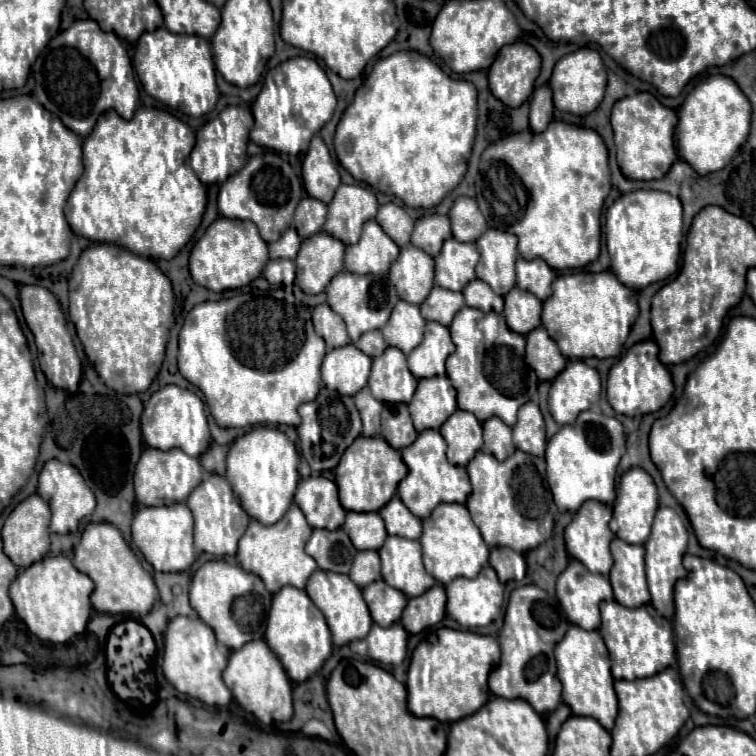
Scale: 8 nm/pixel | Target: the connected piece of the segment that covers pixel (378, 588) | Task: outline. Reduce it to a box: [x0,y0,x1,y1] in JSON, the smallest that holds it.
[364,581,408,625]

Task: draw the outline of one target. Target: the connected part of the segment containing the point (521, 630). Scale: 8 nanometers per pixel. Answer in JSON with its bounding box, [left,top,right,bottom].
[490,585,570,715]

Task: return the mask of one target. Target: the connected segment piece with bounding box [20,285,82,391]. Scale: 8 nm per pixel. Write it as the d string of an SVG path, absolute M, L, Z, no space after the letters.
M24 285L20 289L20 303L24 311L24 319L34 333L36 347L40 351L40 369L44 371L46 379L56 387L56 389L68 389L76 391L80 377L82 377L82 365L76 353L76 347L72 343L72 337L66 329L66 317L60 309L58 299L44 287L38 285Z

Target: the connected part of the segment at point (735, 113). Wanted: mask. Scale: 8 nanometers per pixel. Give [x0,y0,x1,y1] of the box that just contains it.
[678,75,750,173]

